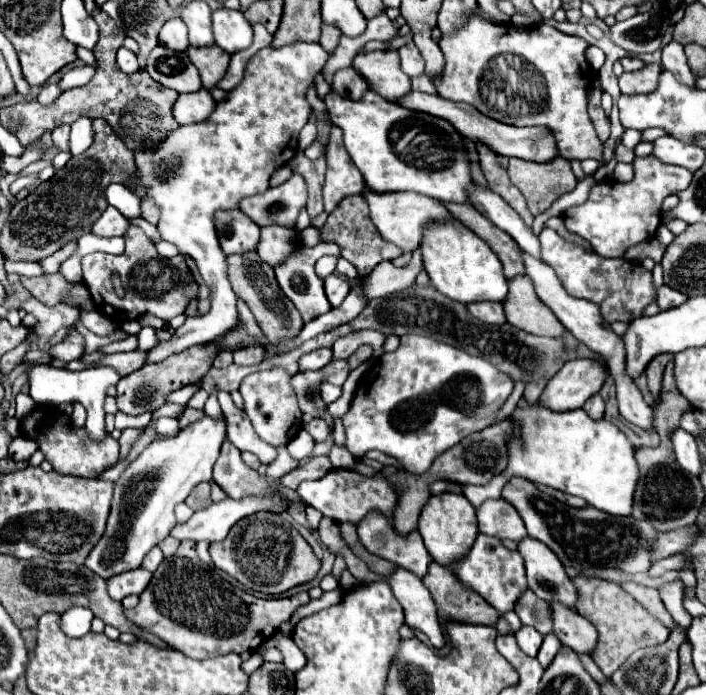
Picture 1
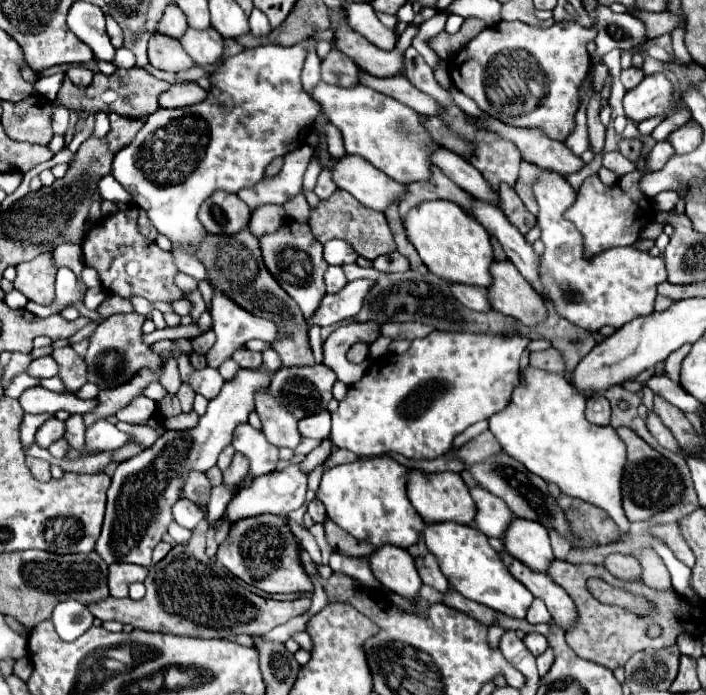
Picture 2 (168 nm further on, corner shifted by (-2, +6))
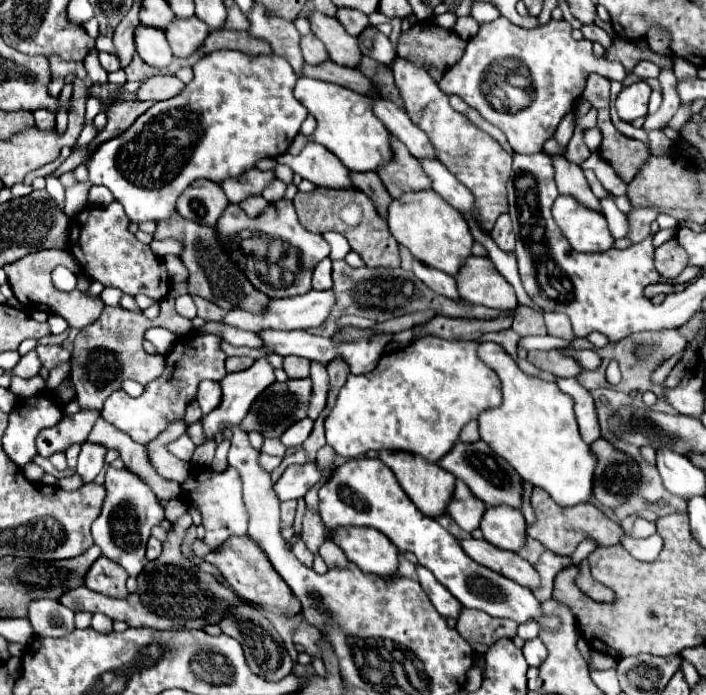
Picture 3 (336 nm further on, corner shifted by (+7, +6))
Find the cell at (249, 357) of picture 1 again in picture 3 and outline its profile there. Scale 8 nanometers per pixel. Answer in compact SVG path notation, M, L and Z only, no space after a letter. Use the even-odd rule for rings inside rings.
M242 356L242 358L228 358L228 360L226 360L226 370L228 370L228 372L240 372L240 370L250 368L252 362L254 362L254 360L248 358L248 356Z

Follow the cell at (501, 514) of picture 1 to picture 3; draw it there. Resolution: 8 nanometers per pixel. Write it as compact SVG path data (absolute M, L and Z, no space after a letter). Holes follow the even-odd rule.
M456 480L456 488L452 494L450 504L446 506L446 514L466 532L472 532L480 526L482 512L486 510L486 504L474 494L470 494L468 486L462 480Z

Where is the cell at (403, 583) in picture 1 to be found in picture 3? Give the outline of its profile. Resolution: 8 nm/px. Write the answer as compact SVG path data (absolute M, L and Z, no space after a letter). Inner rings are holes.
M344 526L332 530L330 538L350 562L356 562L366 572L386 576L398 568L398 548L376 528Z

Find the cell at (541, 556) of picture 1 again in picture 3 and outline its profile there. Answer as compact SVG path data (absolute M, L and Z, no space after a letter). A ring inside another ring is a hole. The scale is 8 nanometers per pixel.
M488 506L480 530L484 532L486 542L510 552L518 552L526 540L524 516L512 506Z

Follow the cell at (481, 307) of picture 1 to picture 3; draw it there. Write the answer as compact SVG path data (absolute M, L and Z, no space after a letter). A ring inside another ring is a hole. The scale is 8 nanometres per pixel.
M414 260L412 264L412 272L418 280L422 280L428 288L432 288L434 292L446 296L446 298L452 298L452 300L458 300L458 290L456 290L456 282L452 276L448 276L446 272L440 272L440 270L432 270L430 266Z

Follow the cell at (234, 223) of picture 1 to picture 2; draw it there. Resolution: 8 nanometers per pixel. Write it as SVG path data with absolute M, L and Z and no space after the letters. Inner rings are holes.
M215 192L201 204L199 220L209 234L237 234L249 226L251 210L235 194Z

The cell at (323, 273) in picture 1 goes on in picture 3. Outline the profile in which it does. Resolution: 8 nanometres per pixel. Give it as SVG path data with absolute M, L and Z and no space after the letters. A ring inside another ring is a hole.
M326 232L324 238L326 238L326 242L332 248L330 260L342 260L350 252L350 244L348 244L348 240L342 234L338 234L338 232Z

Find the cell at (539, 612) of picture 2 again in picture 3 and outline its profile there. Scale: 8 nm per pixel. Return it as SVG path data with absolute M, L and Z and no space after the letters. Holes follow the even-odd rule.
M536 622L520 624L520 626L518 626L518 636L520 636L522 640L532 640L532 638L538 638L538 626L536 626Z

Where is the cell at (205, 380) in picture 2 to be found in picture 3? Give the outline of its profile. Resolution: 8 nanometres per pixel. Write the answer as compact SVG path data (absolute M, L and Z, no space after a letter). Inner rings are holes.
M204 380L204 382L200 382L196 400L198 400L198 404L200 404L204 416L210 414L210 410L214 410L214 406L220 402L220 398L222 398L220 392L222 392L222 388L218 386L218 382L212 382L212 380Z

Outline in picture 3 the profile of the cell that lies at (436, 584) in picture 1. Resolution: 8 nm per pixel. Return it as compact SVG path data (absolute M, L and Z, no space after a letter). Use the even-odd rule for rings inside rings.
M464 608L456 630L474 646L474 652L486 652L490 644L498 642L500 638L514 638L518 624L502 618L494 618L482 610L468 610Z

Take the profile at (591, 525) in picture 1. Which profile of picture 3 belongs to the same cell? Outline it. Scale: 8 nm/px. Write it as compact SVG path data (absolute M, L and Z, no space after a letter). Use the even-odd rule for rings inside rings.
M478 440L472 444L458 442L454 448L438 462L444 470L454 474L456 478L464 480L464 484L470 488L470 492L480 498L486 506L496 506L496 504L510 504L514 508L520 508L522 504L522 478L516 474L516 470L502 458L498 456L486 442Z

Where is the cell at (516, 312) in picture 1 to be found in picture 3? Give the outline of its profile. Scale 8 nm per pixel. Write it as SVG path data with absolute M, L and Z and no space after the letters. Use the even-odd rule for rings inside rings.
M470 256L454 280L458 282L458 294L462 300L504 312L518 308L514 288L494 268L490 258Z

